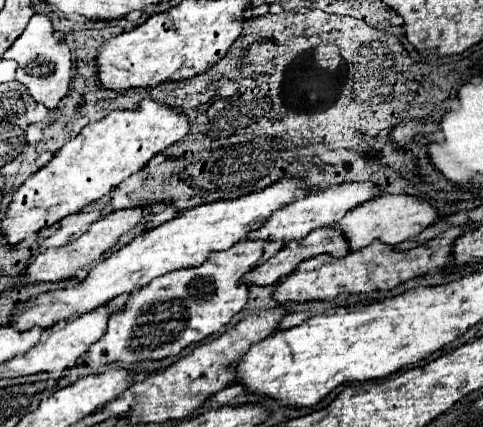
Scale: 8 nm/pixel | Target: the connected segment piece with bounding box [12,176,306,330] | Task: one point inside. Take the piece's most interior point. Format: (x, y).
(185, 241)

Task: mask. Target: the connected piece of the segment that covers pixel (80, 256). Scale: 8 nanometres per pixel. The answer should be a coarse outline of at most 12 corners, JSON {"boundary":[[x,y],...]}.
{"boundary":[[152,206],[116,210],[62,248],[38,254],[20,286],[70,280],[90,268]]}

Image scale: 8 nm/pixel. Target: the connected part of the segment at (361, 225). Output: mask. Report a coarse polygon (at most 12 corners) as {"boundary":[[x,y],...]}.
{"boundary":[[384,194],[334,226],[350,250],[400,244],[440,212],[416,196]]}

